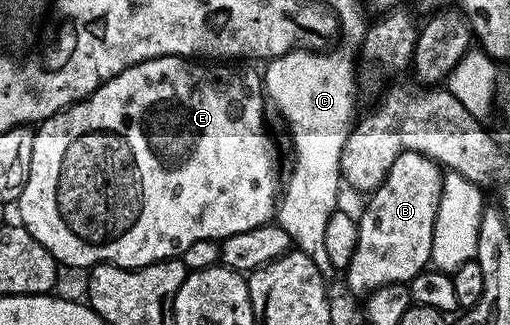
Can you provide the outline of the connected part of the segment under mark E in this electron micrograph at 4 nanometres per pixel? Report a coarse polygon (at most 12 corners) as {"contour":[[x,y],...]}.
{"contour":[[144,60],[34,130],[21,226],[135,270],[263,226],[261,73]]}

